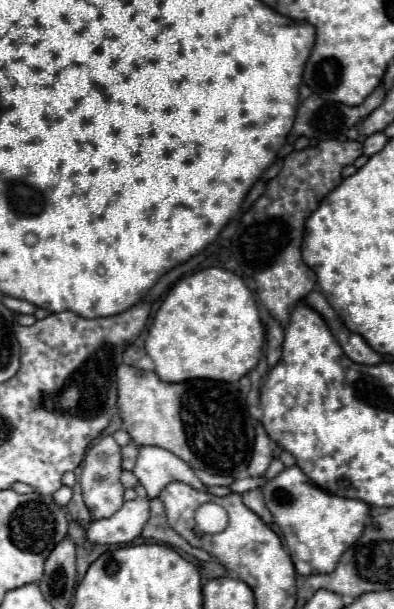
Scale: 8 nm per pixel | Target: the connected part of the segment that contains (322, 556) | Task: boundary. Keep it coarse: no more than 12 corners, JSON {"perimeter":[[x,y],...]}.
{"perimeter":[[298,466],[262,488],[302,576],[334,572],[370,506]]}

